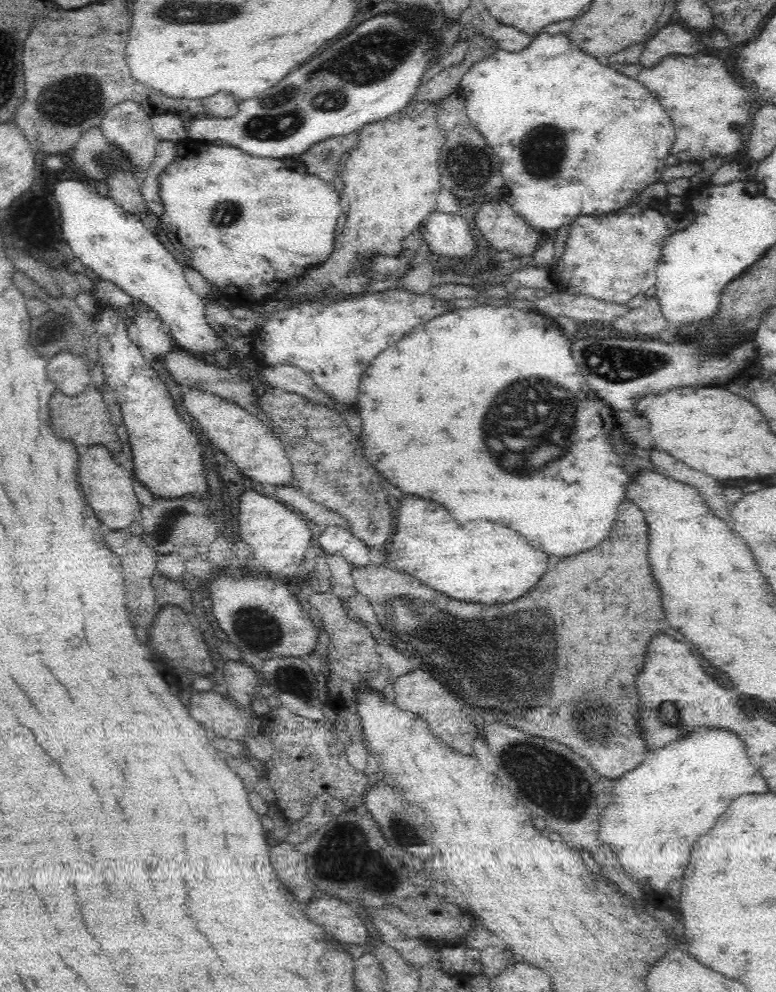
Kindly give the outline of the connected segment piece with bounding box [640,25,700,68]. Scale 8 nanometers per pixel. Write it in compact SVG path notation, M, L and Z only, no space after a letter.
M678 25L662 28L644 48L640 56L640 64L644 68L652 68L660 64L662 58L678 54L689 57L698 52L700 44L691 33L682 29Z

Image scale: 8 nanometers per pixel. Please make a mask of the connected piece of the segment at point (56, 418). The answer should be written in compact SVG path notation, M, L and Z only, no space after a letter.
M92 381L88 382L84 390L76 396L64 396L64 393L56 392L50 400L50 418L52 418L52 428L60 438L74 440L78 446L104 444L112 454L118 454L121 451L123 442L116 433L118 426L112 423L108 406Z

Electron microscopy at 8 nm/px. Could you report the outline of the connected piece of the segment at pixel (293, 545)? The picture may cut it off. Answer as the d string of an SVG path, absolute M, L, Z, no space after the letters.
M256 490L242 492L239 514L241 539L252 548L245 571L271 575L280 581L285 576L298 575L304 554L312 542L307 520L300 518L298 512L290 510L283 502L268 498Z

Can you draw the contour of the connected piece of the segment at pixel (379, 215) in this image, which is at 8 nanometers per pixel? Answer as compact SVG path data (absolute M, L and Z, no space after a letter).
M416 100L384 120L368 122L359 128L358 142L341 172L350 204L344 234L336 238L334 252L324 266L306 272L308 276L288 291L288 297L316 294L330 286L336 292L328 297L363 295L362 288L375 278L362 275L359 257L397 256L402 252L400 240L417 231L424 218L436 210L441 191L438 156L446 142L446 132L438 126L438 109L439 104L434 101Z

